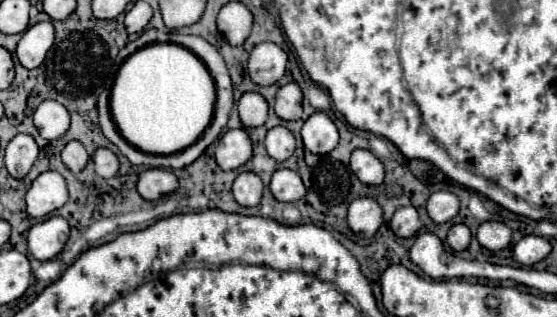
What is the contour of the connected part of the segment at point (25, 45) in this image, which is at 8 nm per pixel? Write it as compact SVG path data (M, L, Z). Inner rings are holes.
M51 21L37 23L23 31L21 41L17 43L17 59L25 69L35 69L43 63L47 51L55 41L55 31Z

